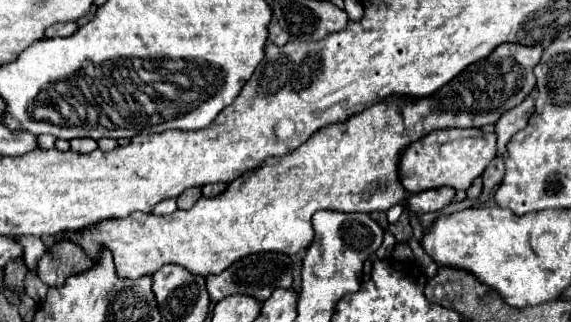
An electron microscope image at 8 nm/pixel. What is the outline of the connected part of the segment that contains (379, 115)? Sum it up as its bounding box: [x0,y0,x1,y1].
[60,44,542,278]

